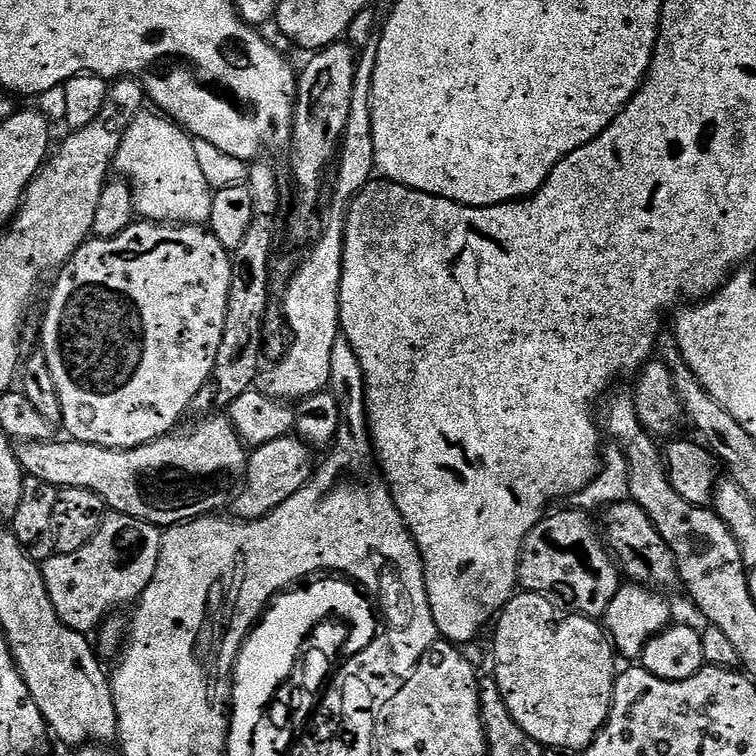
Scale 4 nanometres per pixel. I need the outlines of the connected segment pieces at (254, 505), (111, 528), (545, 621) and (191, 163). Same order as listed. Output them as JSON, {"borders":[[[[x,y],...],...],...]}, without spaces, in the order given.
{"borders":[[[[292,434],[278,438],[274,442],[266,442],[262,447],[255,449],[247,458],[247,471],[242,480],[242,487],[234,496],[237,512],[235,515],[241,521],[260,520],[278,506],[282,506],[286,498],[298,494],[298,490],[302,490],[302,486],[314,475],[312,456],[313,449]]],[[[112,512],[105,515],[100,529],[96,531],[94,538],[90,538],[90,542],[86,542],[86,546],[73,552],[56,552],[50,559],[43,561],[40,564],[40,573],[46,582],[46,590],[50,594],[50,602],[54,602],[58,618],[62,618],[62,622],[70,626],[70,630],[92,634],[109,619],[111,612],[108,611],[111,608],[139,601],[140,595],[154,578],[154,570],[160,557],[161,535],[161,529],[157,525],[135,520],[121,512]]],[[[520,590],[508,601],[505,608],[499,609],[498,619],[495,621],[495,624],[497,623],[496,637],[492,640],[492,664],[496,667],[494,679],[498,690],[502,694],[502,698],[506,702],[506,706],[510,710],[510,714],[514,718],[514,722],[518,722],[518,726],[522,726],[522,730],[526,730],[526,734],[530,734],[530,738],[534,738],[534,742],[543,744],[545,749],[548,750],[565,748],[568,752],[583,753],[591,746],[594,738],[608,723],[608,715],[612,709],[612,691],[616,689],[616,678],[618,675],[616,660],[618,661],[618,656],[612,647],[611,640],[608,639],[607,631],[593,617],[581,616],[568,610],[561,610],[555,603],[552,605],[551,602],[553,603],[547,595]]],[[[141,114],[124,131],[116,151],[115,171],[120,171],[132,189],[137,217],[161,224],[207,225],[214,189],[208,184],[194,154],[193,137],[163,115]]]]}

